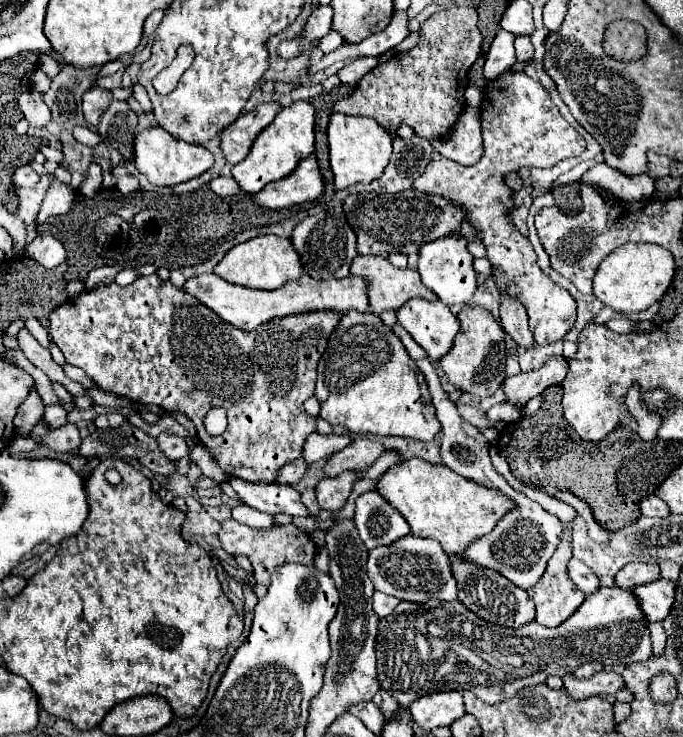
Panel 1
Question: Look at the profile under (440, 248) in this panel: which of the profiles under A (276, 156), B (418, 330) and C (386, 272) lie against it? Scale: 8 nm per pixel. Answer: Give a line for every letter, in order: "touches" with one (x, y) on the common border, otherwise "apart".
A: apart
B: touches (443, 302)
C: touches (427, 286)

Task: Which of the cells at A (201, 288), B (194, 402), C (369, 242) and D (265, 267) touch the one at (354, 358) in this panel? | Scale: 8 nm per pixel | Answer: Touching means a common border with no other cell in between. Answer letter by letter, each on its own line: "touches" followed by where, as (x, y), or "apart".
A: touches (355, 310)
B: touches (322, 354)
C: apart
D: apart

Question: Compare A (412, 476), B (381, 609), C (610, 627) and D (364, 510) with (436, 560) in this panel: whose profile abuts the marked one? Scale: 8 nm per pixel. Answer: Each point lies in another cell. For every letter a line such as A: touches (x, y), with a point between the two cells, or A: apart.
A: touches (432, 538)
B: touches (392, 596)
C: touches (428, 600)
D: touches (391, 542)

